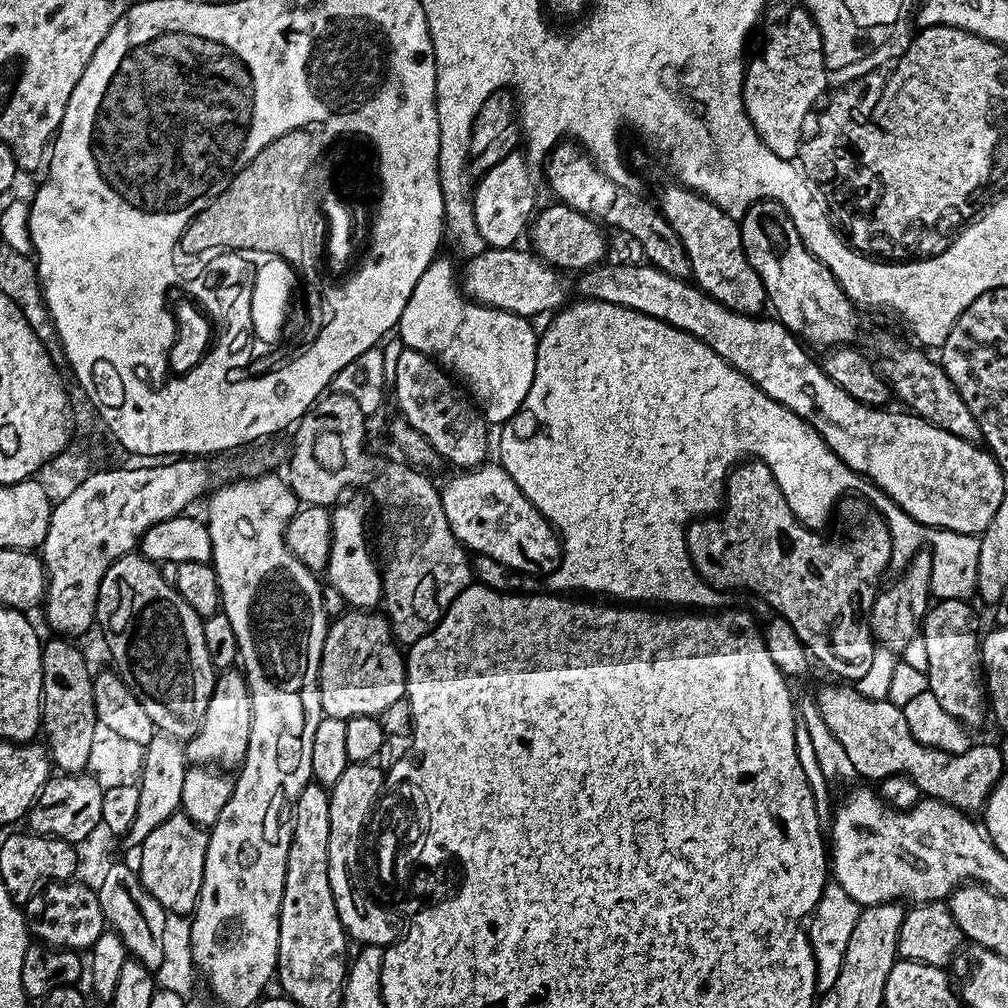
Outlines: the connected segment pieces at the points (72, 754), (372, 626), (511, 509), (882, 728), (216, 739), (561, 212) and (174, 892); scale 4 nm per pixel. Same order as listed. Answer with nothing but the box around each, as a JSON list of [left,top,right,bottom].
[[40,638,96,774],[320,610,406,720],[438,462,563,578],[814,682,1005,814],[184,670,252,769],[531,203,608,274],[138,810,208,916]]

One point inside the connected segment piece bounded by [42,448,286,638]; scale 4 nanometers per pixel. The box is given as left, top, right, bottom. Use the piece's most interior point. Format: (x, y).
(105, 519)

